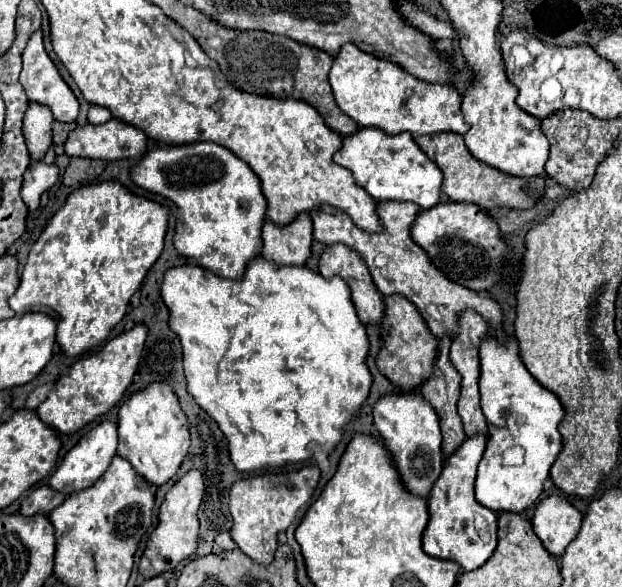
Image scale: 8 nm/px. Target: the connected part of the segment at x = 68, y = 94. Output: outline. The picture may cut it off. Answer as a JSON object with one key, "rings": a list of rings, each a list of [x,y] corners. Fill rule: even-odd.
{"rings":[[[37,30],[31,40],[27,42],[27,48],[23,50],[23,70],[21,70],[21,86],[27,92],[27,98],[31,102],[39,102],[51,108],[55,120],[59,122],[73,122],[75,120],[75,106],[73,106],[73,92],[71,88],[65,84],[65,80],[61,78],[57,66],[53,64],[53,60],[49,58],[49,54],[45,52],[43,46],[43,32]]]}

